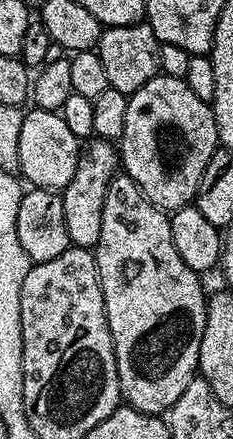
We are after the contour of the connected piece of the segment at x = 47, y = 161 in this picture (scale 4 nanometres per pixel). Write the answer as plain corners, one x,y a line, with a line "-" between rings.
25,110
18,136
18,171
29,179
32,187
46,187
49,191
60,191
74,177
74,169
80,160
81,140
70,133
66,121
59,111

